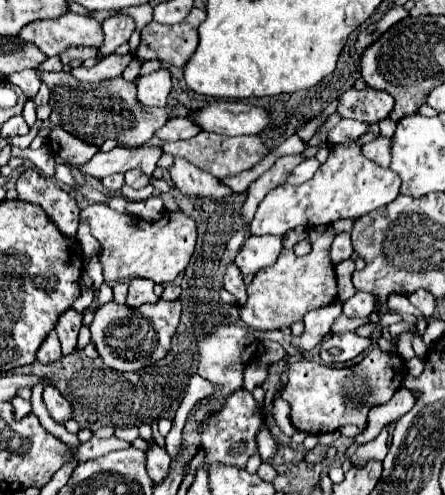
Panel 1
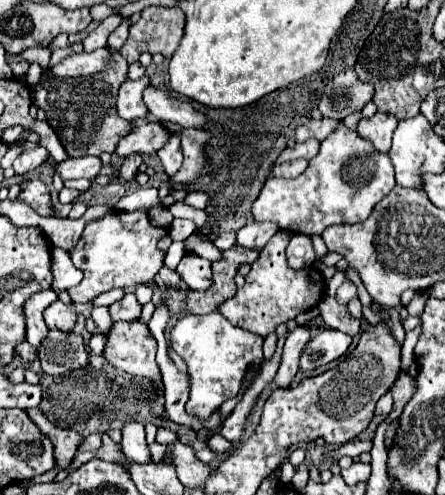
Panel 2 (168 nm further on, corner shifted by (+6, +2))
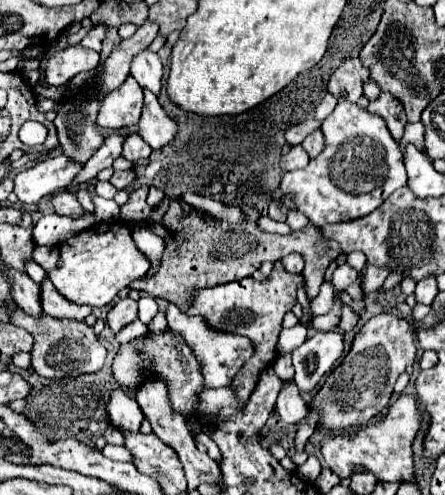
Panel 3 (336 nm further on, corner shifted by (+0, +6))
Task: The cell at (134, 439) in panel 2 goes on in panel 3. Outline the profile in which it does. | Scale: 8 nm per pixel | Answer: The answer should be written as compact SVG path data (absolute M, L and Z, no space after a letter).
M114 388L110 392L108 416L114 426L130 430L130 432L138 432L140 422L144 420L144 414L142 414L138 402L130 394L124 394L124 390L120 390L120 388Z

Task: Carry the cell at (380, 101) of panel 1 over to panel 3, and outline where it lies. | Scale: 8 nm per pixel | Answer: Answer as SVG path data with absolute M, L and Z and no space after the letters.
M346 58L330 76L328 80L328 92L334 94L336 98L340 96L340 90L344 88L348 92L346 100L356 102L362 96L362 78L368 76L366 66L362 66L360 58Z

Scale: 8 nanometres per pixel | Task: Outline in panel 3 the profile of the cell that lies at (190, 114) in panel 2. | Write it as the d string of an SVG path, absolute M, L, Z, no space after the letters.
M142 50L136 54L132 66L130 66L130 76L144 88L152 90L156 96L160 92L160 78L163 77L163 64L160 56L150 50Z

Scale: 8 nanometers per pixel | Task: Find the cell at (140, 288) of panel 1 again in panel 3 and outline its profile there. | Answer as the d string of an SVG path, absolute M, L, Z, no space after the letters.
M124 298L112 306L112 310L108 312L106 324L110 326L112 334L118 334L126 324L130 324L136 318L138 318L138 302L132 298Z

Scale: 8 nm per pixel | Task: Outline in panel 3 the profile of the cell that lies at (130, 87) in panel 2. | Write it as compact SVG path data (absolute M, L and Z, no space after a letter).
M128 76L120 88L110 92L98 110L96 126L106 130L126 130L136 126L142 112L142 88Z

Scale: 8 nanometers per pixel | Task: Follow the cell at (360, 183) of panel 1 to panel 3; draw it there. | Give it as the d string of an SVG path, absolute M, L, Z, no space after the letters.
M340 100L334 112L322 120L320 130L326 140L320 156L312 158L306 168L286 172L282 178L282 192L294 194L296 208L306 214L314 226L322 228L330 222L362 218L374 212L394 190L406 186L402 150L380 114L370 114L358 104Z

